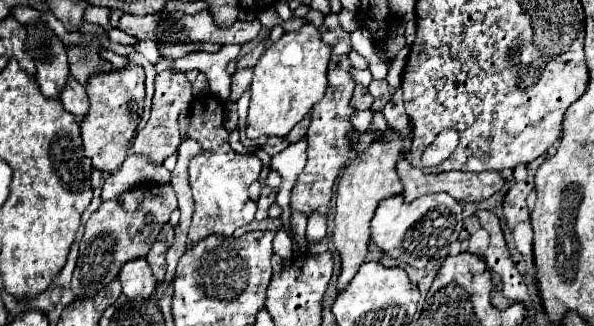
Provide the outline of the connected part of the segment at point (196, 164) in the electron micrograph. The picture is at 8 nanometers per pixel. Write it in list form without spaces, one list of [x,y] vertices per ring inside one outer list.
[[[199,95],[191,105],[191,123],[187,137],[201,145],[201,153],[189,163],[189,185],[195,199],[195,213],[189,227],[189,239],[201,241],[207,235],[233,235],[237,227],[249,225],[255,219],[257,205],[249,199],[249,185],[261,175],[261,161],[255,155],[239,155],[227,141],[223,127],[223,103],[213,95]]]

